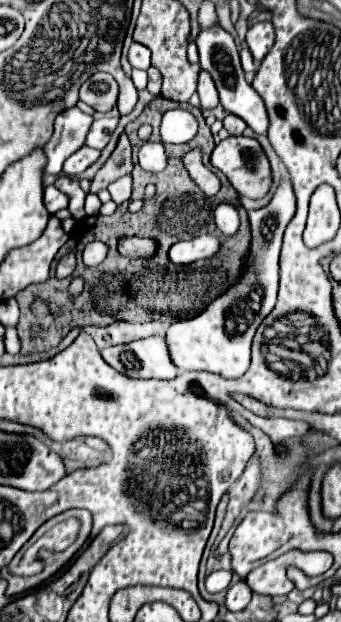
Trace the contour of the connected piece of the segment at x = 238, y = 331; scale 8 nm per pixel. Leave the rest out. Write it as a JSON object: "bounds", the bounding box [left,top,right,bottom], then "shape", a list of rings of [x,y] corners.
{"bounds":[166,178,296,378],"shape":[[[288,178],[280,182],[266,208],[248,212],[252,226],[252,246],[244,276],[224,296],[214,300],[200,316],[180,320],[168,328],[166,342],[172,360],[180,370],[206,370],[222,378],[240,378],[250,366],[250,348],[262,320],[272,312],[278,292],[278,256],[286,224],[296,212],[296,198]]]}

